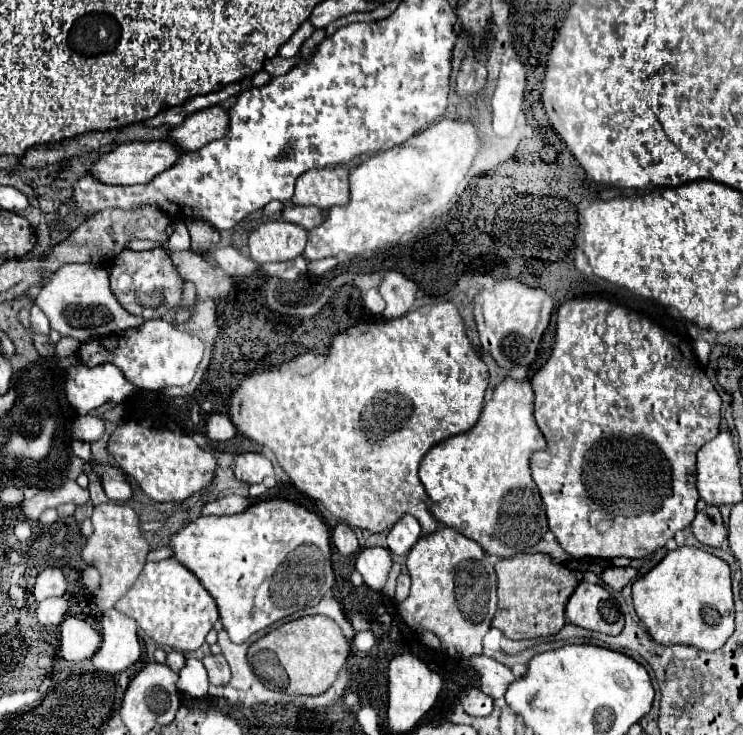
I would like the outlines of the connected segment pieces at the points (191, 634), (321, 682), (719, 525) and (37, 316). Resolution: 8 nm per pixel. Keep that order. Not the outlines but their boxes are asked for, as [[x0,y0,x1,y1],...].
[[115,558,219,652],[255,616,351,696],[691,506,727,548],[31,306,49,334]]

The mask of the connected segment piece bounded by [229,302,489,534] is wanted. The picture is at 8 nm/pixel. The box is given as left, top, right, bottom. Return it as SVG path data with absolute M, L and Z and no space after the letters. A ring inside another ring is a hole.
M441 302L441 304L433 304L433 306L421 306L413 312L407 312L405 316L401 316L397 320L375 320L375 322L367 322L367 324L357 324L357 326L353 326L353 330L345 330L345 332L337 334L331 344L331 350L327 354L327 362L307 376L301 376L291 370L287 370L287 372L271 370L271 372L261 372L261 374L245 378L245 382L235 390L235 394L231 398L229 414L233 414L233 424L241 434L255 440L257 444L269 446L275 452L275 456L277 456L279 464L283 466L283 470L287 472L287 476L291 478L291 482L301 492L305 492L309 498L323 502L333 516L345 520L347 524L355 526L355 528L363 528L369 532L385 532L403 514L413 514L421 524L422 533L431 534L433 530L437 530L437 520L431 516L431 512L427 508L427 494L417 476L419 462L427 454L427 450L431 446L435 446L437 442L441 442L449 436L455 436L457 432L459 434L467 432L469 428L475 426L475 422L481 414L481 408L483 408L483 394L485 394L487 382L489 382L487 366L471 346L457 306L453 302Z

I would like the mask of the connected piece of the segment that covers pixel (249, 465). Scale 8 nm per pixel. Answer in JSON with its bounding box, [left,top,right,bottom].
[235,452,273,484]

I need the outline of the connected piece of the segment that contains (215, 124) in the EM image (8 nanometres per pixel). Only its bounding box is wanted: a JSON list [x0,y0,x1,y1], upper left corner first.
[167,106,229,152]

